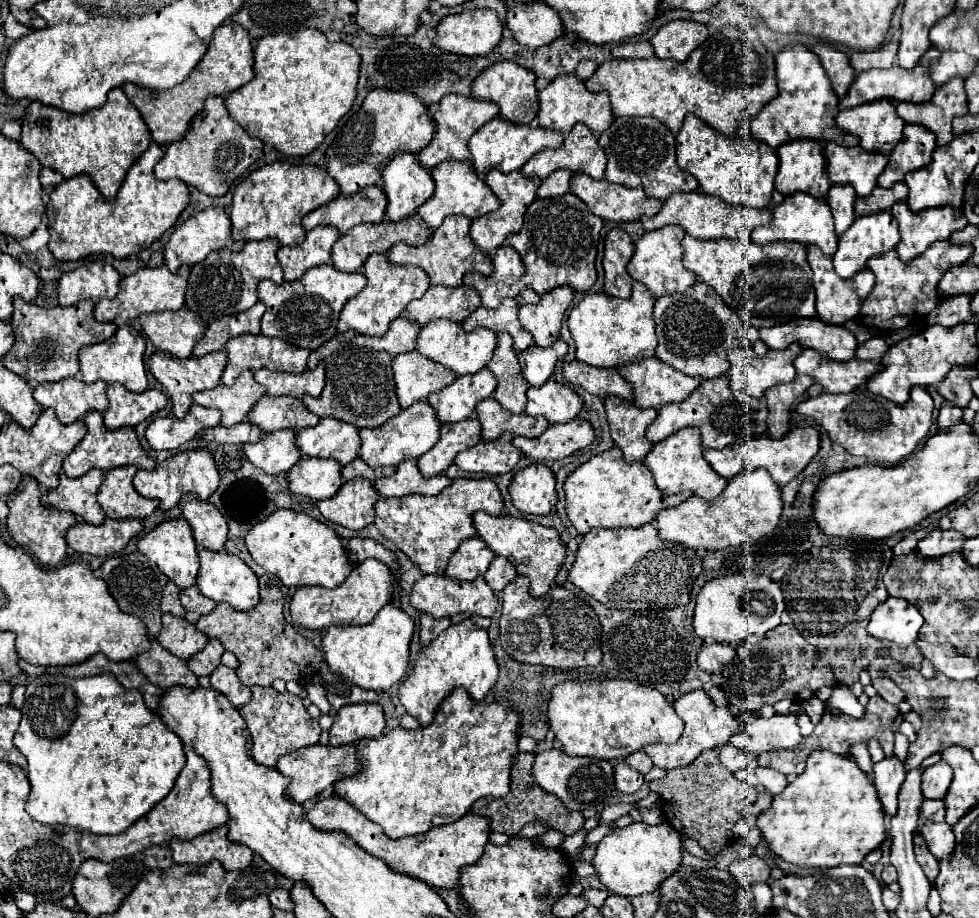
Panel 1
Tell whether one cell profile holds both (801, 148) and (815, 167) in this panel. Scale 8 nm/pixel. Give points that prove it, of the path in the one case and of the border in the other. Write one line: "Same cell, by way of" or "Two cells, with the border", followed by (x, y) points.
Same cell, by way of (805, 159)

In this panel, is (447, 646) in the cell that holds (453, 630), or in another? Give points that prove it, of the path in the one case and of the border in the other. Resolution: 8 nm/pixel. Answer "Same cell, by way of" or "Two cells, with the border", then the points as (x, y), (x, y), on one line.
Same cell, by way of (453, 638)

